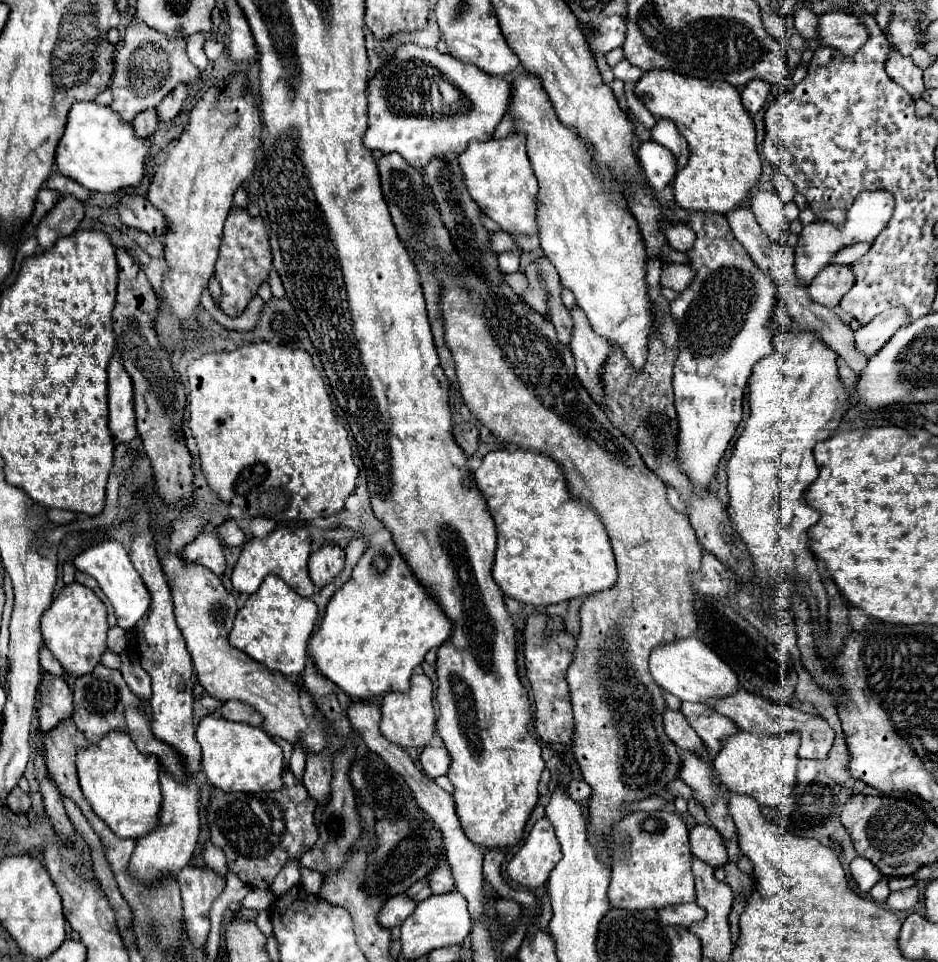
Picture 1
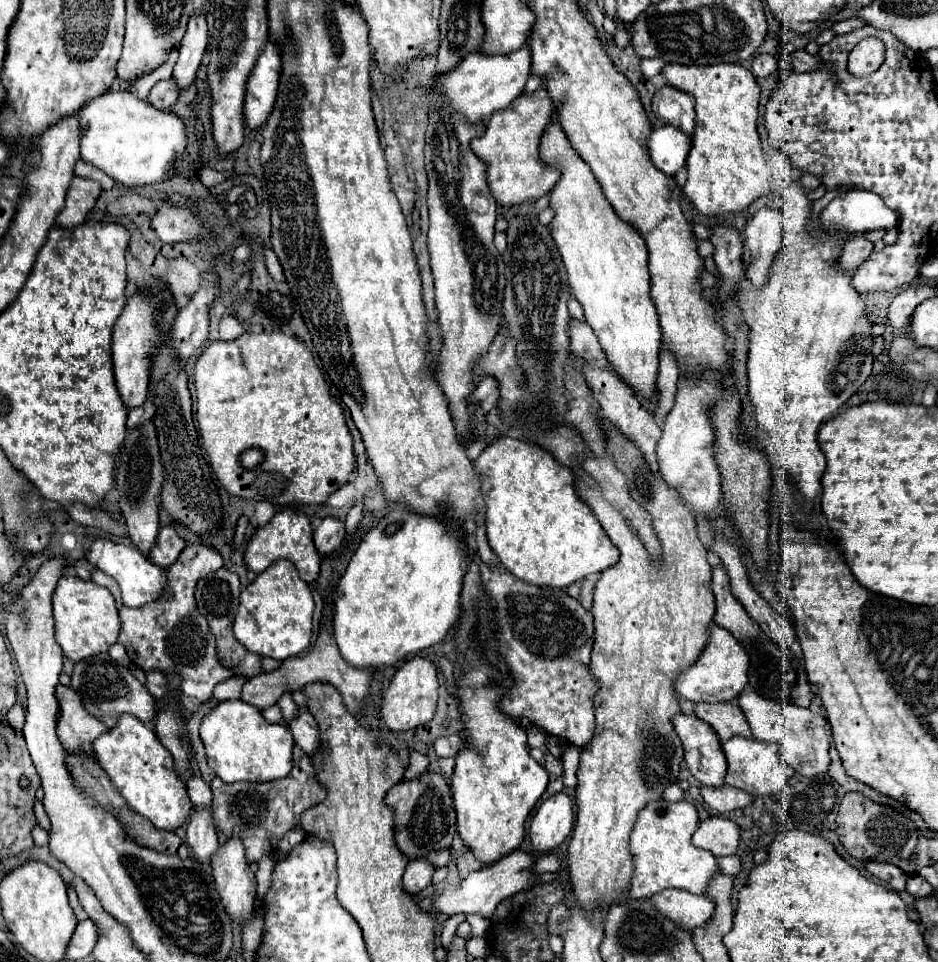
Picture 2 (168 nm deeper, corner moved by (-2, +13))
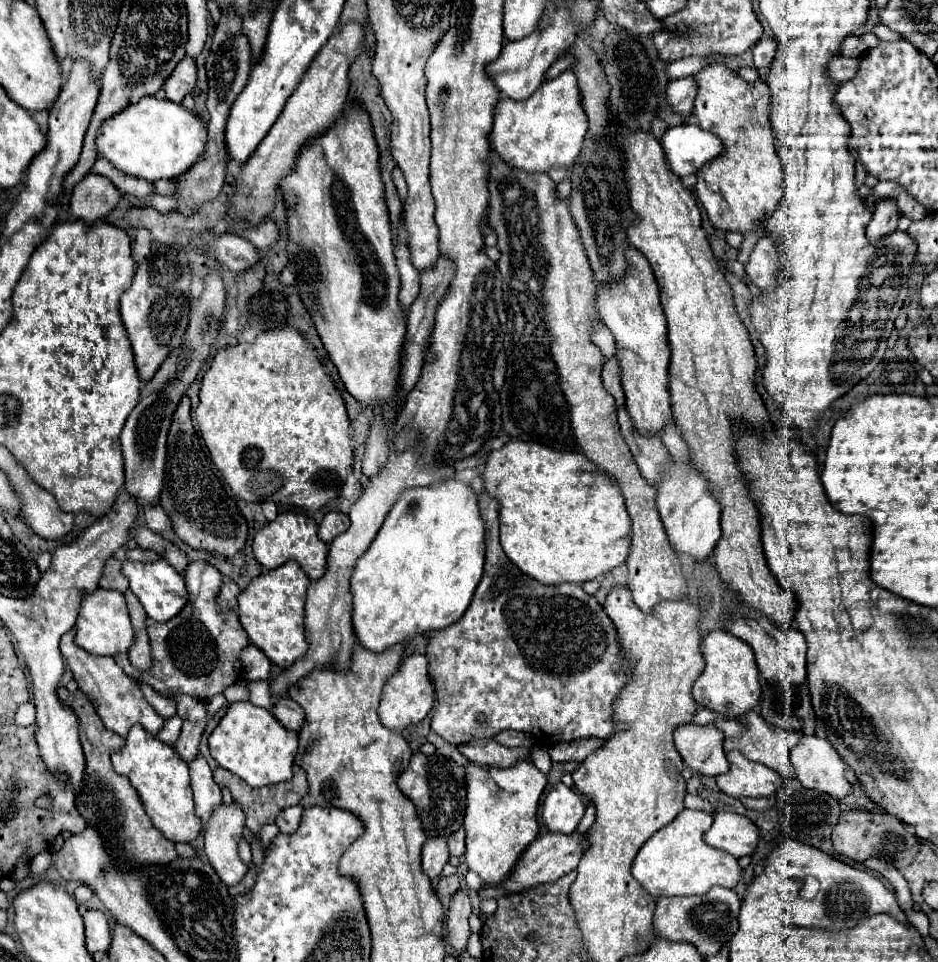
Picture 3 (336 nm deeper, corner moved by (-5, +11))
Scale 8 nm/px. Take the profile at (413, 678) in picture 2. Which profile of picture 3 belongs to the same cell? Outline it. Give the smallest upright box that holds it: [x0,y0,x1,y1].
[378,655,434,731]

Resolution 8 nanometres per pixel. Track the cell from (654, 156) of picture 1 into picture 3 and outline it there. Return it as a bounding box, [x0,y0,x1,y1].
[660,123,724,177]

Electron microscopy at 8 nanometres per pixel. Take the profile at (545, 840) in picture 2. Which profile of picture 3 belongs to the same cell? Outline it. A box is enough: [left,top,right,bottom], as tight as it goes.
[542,783,584,835]

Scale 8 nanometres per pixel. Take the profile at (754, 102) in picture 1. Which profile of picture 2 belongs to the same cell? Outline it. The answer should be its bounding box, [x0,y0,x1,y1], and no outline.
[753,53,777,79]

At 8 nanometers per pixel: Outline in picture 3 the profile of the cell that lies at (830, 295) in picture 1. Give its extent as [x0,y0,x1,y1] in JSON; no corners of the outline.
[866,201,900,243]

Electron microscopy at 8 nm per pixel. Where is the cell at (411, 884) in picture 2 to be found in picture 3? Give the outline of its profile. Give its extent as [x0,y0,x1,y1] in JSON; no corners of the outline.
[422,839,448,879]

